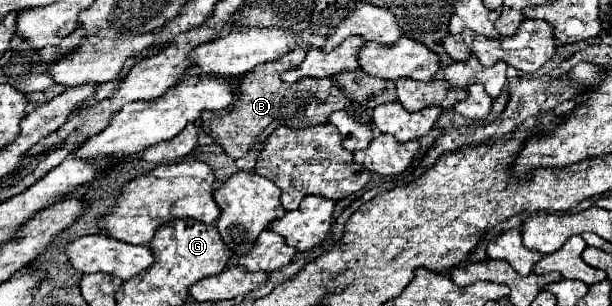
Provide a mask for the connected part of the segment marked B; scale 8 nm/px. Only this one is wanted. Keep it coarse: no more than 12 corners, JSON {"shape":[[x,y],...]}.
{"shape":[[305,49],[257,65],[237,99],[201,127],[239,159],[279,125],[305,129],[349,111],[371,125],[333,77],[283,75]]}

